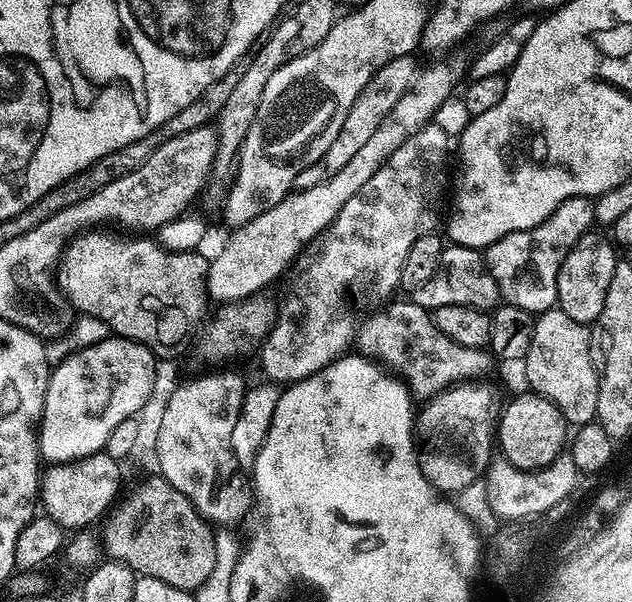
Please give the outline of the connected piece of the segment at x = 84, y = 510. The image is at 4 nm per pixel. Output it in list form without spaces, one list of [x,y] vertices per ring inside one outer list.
[[[104,450],[96,452],[94,456],[86,456],[83,460],[56,465],[39,484],[39,504],[40,507],[41,504],[45,507],[42,508],[44,515],[59,522],[59,526],[66,530],[85,530],[93,526],[105,511],[108,513],[114,507],[118,499],[121,468],[122,465],[115,458],[108,456]]]

